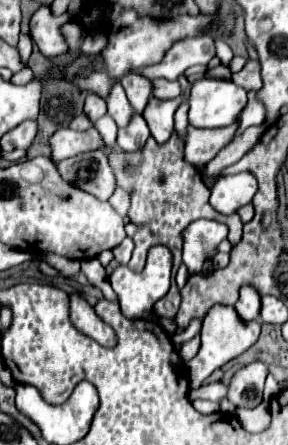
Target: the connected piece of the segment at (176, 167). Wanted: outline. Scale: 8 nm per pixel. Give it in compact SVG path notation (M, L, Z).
M176 131L168 139L168 143L164 143L164 145L158 145L150 137L148 143L140 151L126 153L126 151L114 149L114 153L108 153L108 163L116 175L116 187L128 191L128 195L130 195L128 219L130 219L130 223L134 223L138 227L132 237L134 253L132 253L128 267L132 271L140 271L142 263L146 259L146 253L152 245L166 245L172 251L174 261L171 287L168 295L162 297L154 305L154 313L158 317L174 319L180 307L180 293L178 293L175 276L182 263L182 231L192 221L196 221L200 217L214 219L214 221L228 225L230 243L236 245L242 239L242 221L236 213L234 215L220 215L218 211L212 209L212 205L208 203L208 187L202 183L200 171L184 159L184 145L182 145L182 139L178 137Z

